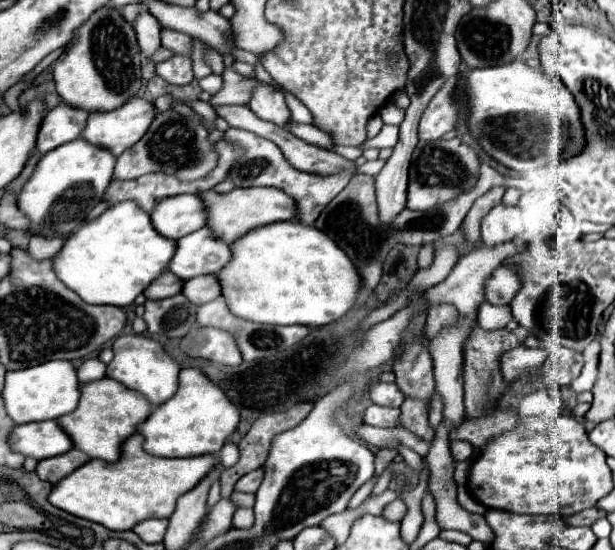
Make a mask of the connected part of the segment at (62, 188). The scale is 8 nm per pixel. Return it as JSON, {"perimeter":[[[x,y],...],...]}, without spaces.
{"perimeter":[[[83,139],[69,141],[45,153],[17,197],[17,209],[29,219],[27,231],[45,239],[63,239],[77,231],[91,209],[103,199],[113,177],[113,167],[115,157],[109,151],[93,147]]]}

